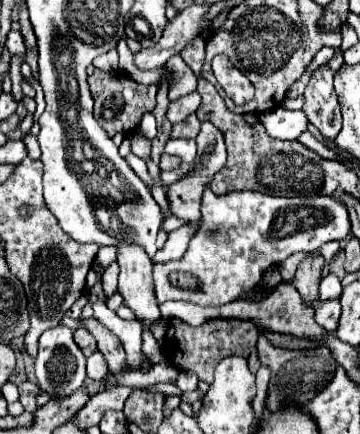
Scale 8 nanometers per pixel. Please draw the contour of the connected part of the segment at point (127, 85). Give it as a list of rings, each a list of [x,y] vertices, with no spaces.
[[[96,69],[92,75],[88,75],[88,85],[94,97],[94,117],[110,137],[116,133],[134,131],[140,125],[142,115],[152,111],[156,105],[158,85],[140,85],[132,81],[126,73],[120,73],[120,71]]]

